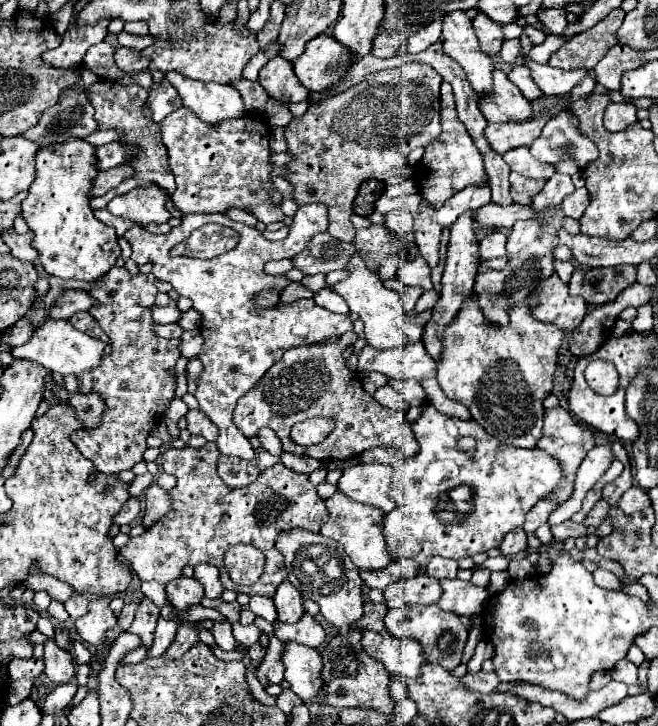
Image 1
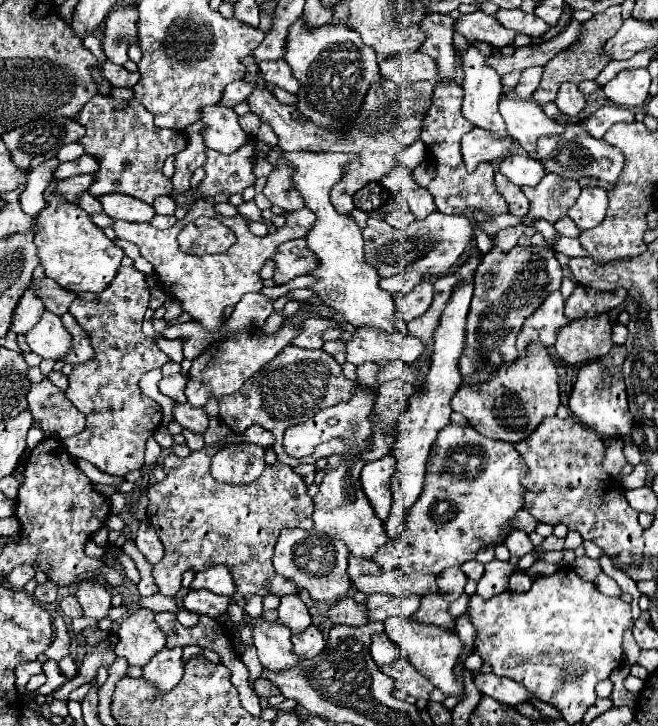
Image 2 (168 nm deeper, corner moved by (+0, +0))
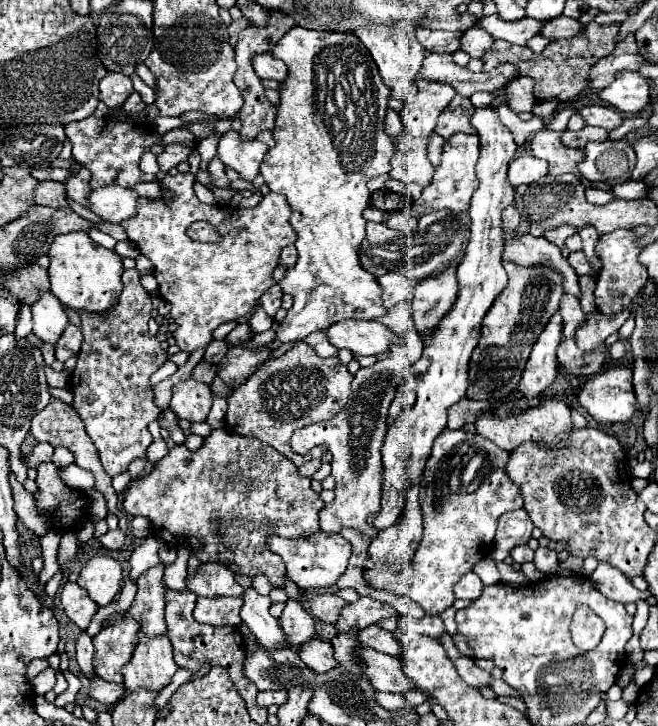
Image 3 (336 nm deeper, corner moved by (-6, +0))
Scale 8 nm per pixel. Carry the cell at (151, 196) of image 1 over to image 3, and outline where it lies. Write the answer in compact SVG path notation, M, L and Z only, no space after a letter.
M108 185L108 187L102 187L102 189L90 191L88 209L104 221L120 223L128 217L134 217L136 201L138 201L138 195L132 189Z

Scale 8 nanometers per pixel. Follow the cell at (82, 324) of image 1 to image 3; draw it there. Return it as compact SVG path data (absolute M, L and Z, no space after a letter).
M68 323L62 337L56 343L56 359L58 361L66 361L68 357L80 353L80 345L82 345L82 331L80 327Z

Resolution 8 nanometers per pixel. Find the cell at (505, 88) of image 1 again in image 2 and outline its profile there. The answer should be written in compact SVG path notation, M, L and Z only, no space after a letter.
M504 95L500 99L500 113L506 123L506 131L516 139L530 157L536 157L536 139L550 133L562 133L562 125L548 119L542 107L534 101L510 99Z

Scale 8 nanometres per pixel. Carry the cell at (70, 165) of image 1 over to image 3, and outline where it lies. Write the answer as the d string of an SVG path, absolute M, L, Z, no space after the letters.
M70 233L70 235L58 235L48 251L50 267L50 291L52 295L72 311L86 311L86 313L106 313L110 311L120 293L122 293L122 257L114 251L108 251L100 245L96 245L86 233Z

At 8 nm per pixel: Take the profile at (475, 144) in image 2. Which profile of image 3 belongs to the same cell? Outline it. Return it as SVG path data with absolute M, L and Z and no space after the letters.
M454 133L444 143L442 161L438 167L434 167L434 175L430 179L430 185L422 191L422 201L432 209L452 209L452 211L464 211L470 205L470 197L474 189L478 187L475 166L480 155L480 141L476 135L466 133Z

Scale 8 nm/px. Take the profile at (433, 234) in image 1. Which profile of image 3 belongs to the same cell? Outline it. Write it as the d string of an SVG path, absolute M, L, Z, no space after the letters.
M422 75L416 77L416 85L418 85L418 95L416 99L403 102L403 109L400 111L400 117L402 117L402 123L404 123L403 133L395 139L394 145L396 151L398 151L398 145L402 145L402 159L391 160L391 171L389 175L392 177L392 171L402 171L402 183L407 187L405 194L409 196L413 201L417 200L426 185L430 183L430 177L434 173L434 167L430 163L427 156L428 135L434 131L436 127L436 117L440 115L440 111L450 105L450 101L454 99L456 91L450 87L450 85L444 85L444 83L436 83L436 81L430 81Z

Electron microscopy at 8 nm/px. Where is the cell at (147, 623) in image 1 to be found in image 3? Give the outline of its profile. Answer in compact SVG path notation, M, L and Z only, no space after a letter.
M138 633L138 649L126 667L122 667L124 687L134 691L138 687L148 691L164 689L172 675L176 673L178 665L172 657L172 645L166 637L150 639L144 633Z

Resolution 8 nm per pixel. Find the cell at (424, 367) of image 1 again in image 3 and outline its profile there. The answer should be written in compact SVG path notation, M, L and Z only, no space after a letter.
M340 321L326 329L330 345L338 349L348 349L358 355L378 355L388 351L390 343L398 339L388 327L378 321Z

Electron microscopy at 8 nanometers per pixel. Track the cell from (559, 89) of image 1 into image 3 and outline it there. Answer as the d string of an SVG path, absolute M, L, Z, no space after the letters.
M586 105L578 111L584 121L588 125L594 125L594 127L604 127L608 131L612 129L618 129L622 123L624 123L624 117L618 115L614 109L610 107L602 107L602 105Z

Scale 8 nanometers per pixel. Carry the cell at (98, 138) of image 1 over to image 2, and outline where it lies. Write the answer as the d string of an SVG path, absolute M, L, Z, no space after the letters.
M70 143L58 151L58 161L74 161L84 153L84 147L80 143Z

